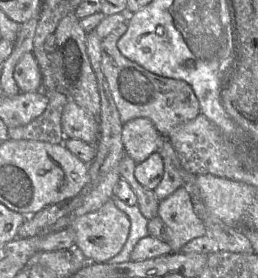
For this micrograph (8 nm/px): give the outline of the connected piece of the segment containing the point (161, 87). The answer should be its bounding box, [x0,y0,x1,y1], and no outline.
[101,22,200,137]

